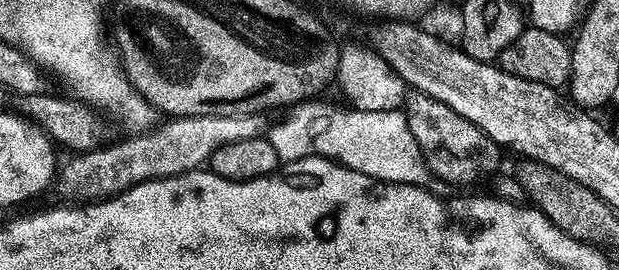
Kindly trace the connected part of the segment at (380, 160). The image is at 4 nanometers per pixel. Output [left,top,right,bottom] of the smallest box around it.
[269,99,433,186]

